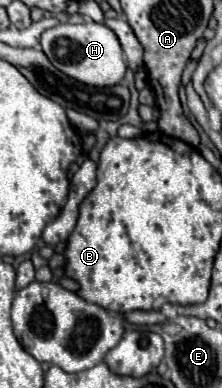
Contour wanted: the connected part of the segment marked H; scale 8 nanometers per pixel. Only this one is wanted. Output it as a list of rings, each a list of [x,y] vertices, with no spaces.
[[[82,22],[82,24],[58,24],[50,30],[46,30],[40,38],[42,50],[48,56],[48,60],[66,76],[88,84],[96,88],[116,86],[122,82],[126,74],[126,62],[124,52],[120,46],[118,36],[106,26],[98,22]]]

